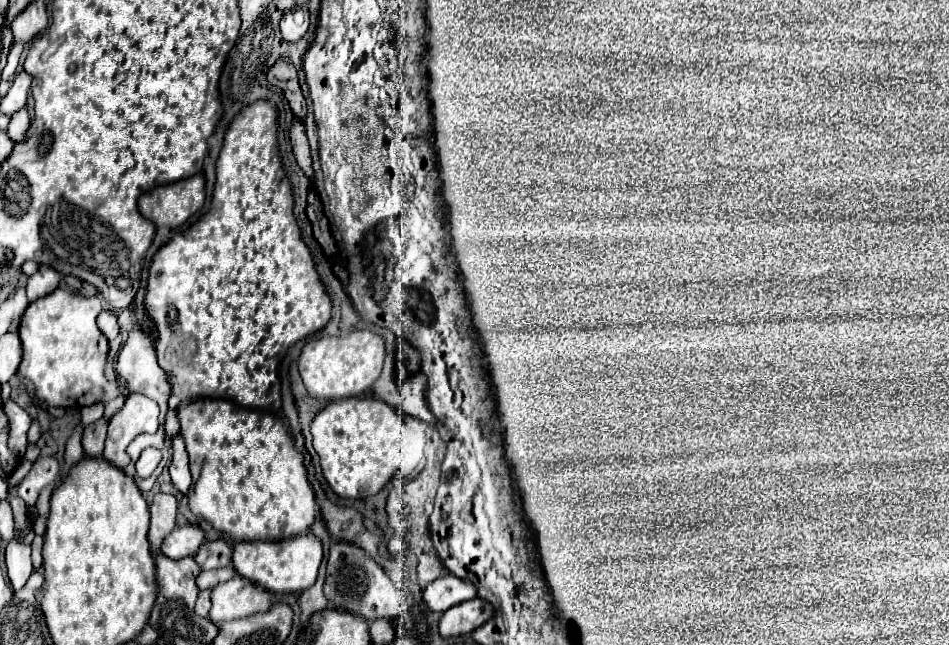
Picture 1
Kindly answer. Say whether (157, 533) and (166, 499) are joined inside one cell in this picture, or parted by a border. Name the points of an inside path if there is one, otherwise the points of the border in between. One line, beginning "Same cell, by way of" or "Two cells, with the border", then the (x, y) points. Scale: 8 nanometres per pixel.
Same cell, by way of (154, 530)

